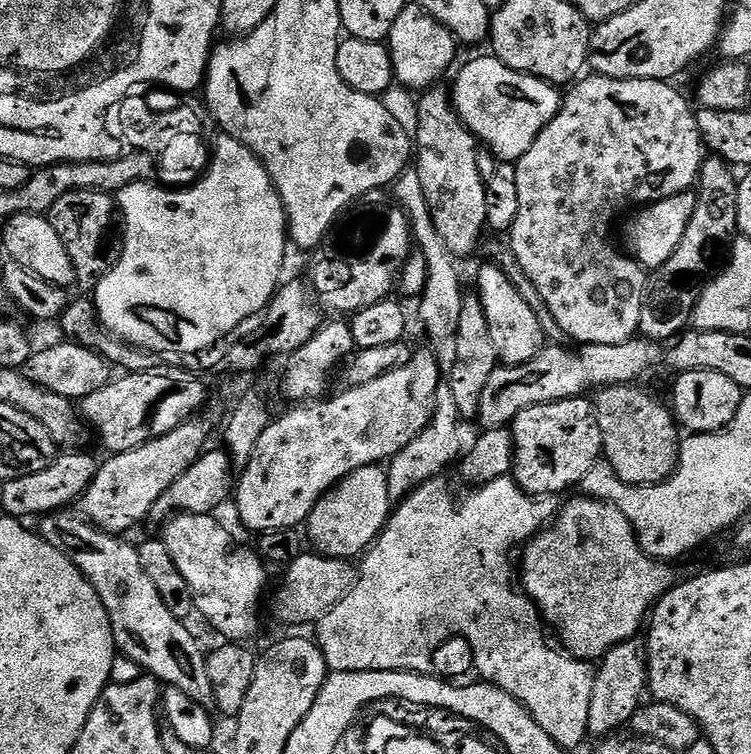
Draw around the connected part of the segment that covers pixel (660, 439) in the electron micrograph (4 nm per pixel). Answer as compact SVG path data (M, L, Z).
M614 384L595 393L596 417L604 439L602 456L611 468L618 469L623 484L660 484L676 471L682 432L671 407L640 387L644 386Z

